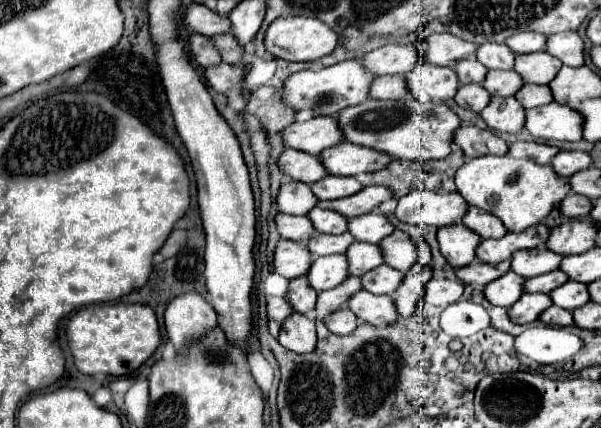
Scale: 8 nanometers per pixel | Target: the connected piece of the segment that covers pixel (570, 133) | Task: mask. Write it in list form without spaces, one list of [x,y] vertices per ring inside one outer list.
[[[558,102],[526,110],[524,130],[540,140],[576,142],[582,138],[578,114],[574,114],[574,110],[566,110],[566,106],[558,106]]]

